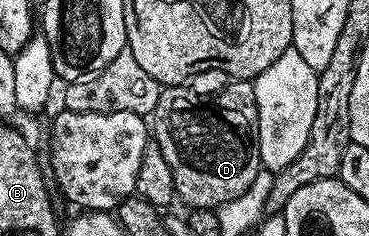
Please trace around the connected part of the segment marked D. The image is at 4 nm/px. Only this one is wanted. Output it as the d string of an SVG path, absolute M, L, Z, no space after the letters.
M234 79L207 101L194 102L186 97L186 85L167 85L162 90L152 114L152 137L160 147L168 167L172 167L172 179L176 183L176 197L190 209L213 209L244 195L259 170L263 168L258 146L258 100L254 82L250 79Z

